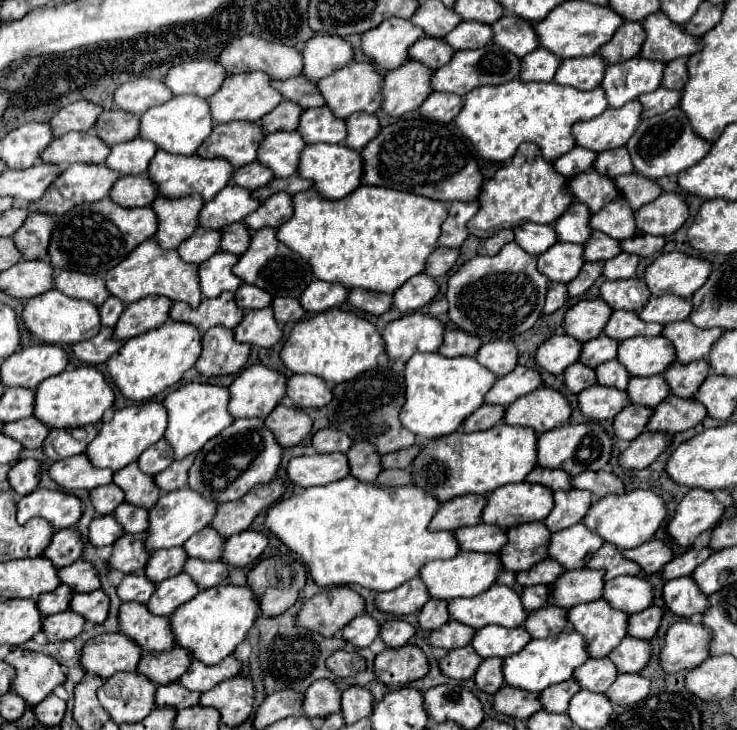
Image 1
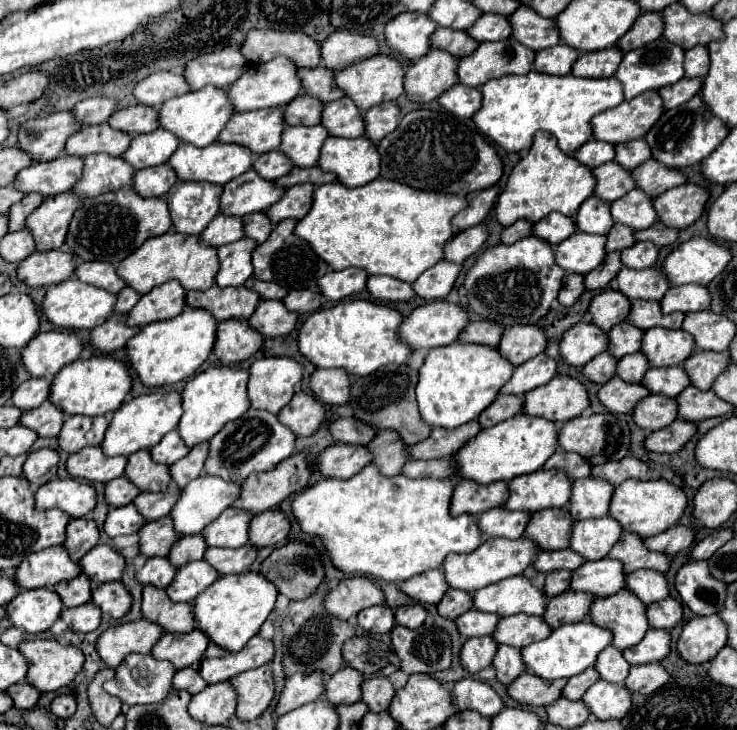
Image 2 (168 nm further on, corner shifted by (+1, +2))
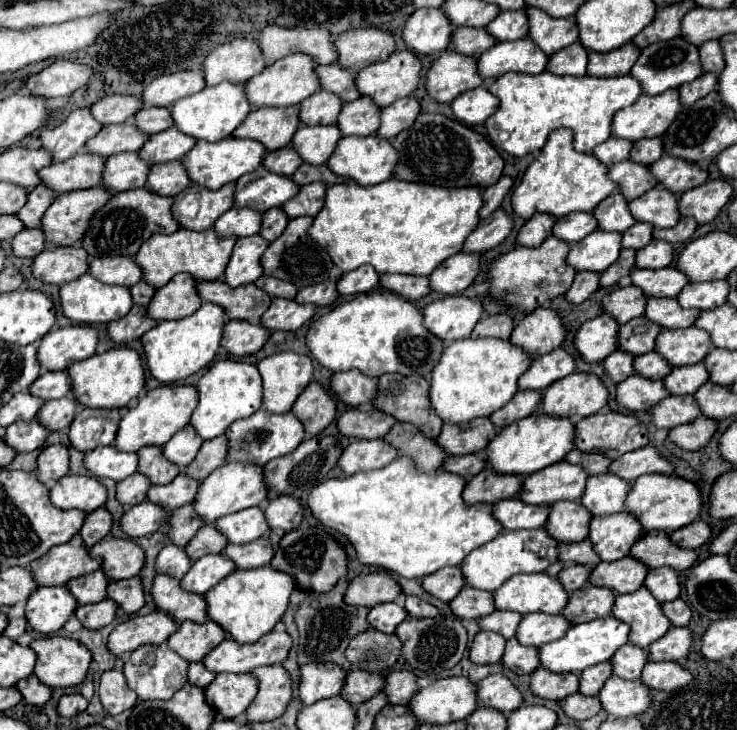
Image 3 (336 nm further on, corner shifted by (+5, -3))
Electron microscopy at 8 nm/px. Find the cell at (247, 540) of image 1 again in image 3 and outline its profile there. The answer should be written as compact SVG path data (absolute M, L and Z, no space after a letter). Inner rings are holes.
M276 496L270 500L264 516L272 532L292 532L302 522L302 506L292 496Z

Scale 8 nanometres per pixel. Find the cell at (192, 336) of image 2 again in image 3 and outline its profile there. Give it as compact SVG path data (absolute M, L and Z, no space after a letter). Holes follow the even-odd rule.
M204 302L194 314L182 320L166 320L156 324L140 338L144 346L144 360L150 374L162 384L174 384L178 380L186 380L188 376L208 366L220 346L222 326L226 322L228 318L220 306Z

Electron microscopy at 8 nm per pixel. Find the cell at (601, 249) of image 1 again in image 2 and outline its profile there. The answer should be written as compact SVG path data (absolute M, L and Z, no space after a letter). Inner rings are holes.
M616 223L610 233L608 233L608 243L606 243L606 251L616 251L616 249L626 249L630 245L634 245L636 239L634 239L634 231L628 229L626 225L620 225Z

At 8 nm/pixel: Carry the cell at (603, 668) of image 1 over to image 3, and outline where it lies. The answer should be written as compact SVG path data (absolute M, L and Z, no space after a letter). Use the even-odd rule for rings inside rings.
M624 644L616 654L612 656L612 674L624 680L638 680L644 664L648 662L648 654L644 648Z

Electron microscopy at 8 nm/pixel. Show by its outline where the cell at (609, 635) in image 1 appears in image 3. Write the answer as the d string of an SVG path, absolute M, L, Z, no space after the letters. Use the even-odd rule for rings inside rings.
M644 586L636 592L616 596L612 616L630 626L628 642L640 648L646 648L650 642L664 636L670 628L670 622L664 618L660 604L656 598L652 598L652 594L648 594Z

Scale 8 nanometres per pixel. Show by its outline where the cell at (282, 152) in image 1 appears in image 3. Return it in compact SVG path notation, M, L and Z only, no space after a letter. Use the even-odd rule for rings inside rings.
M300 126L296 130L296 134L292 136L290 146L300 154L300 158L312 166L320 166L326 164L326 160L330 158L330 154L336 148L336 142L342 138L340 130L336 130L336 126Z

